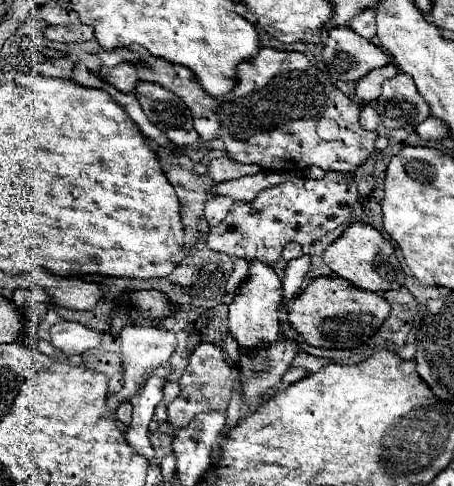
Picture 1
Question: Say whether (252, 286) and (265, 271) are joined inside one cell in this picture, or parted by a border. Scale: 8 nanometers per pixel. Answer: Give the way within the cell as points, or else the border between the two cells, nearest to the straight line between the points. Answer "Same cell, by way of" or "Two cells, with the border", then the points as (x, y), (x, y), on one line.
Same cell, by way of (260, 279)

